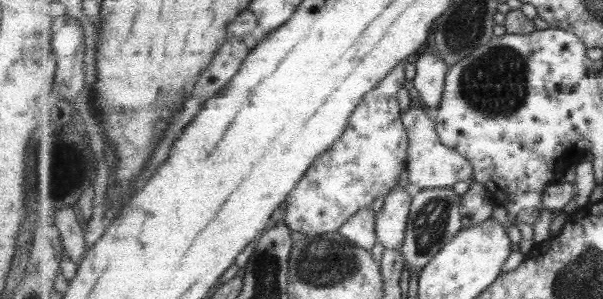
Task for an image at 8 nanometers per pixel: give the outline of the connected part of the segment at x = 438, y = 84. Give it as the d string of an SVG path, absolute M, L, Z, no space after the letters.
M425 54L417 58L415 62L416 75L413 78L414 86L419 92L419 101L431 112L435 112L441 104L446 76L450 71L445 60L435 56L435 54Z

